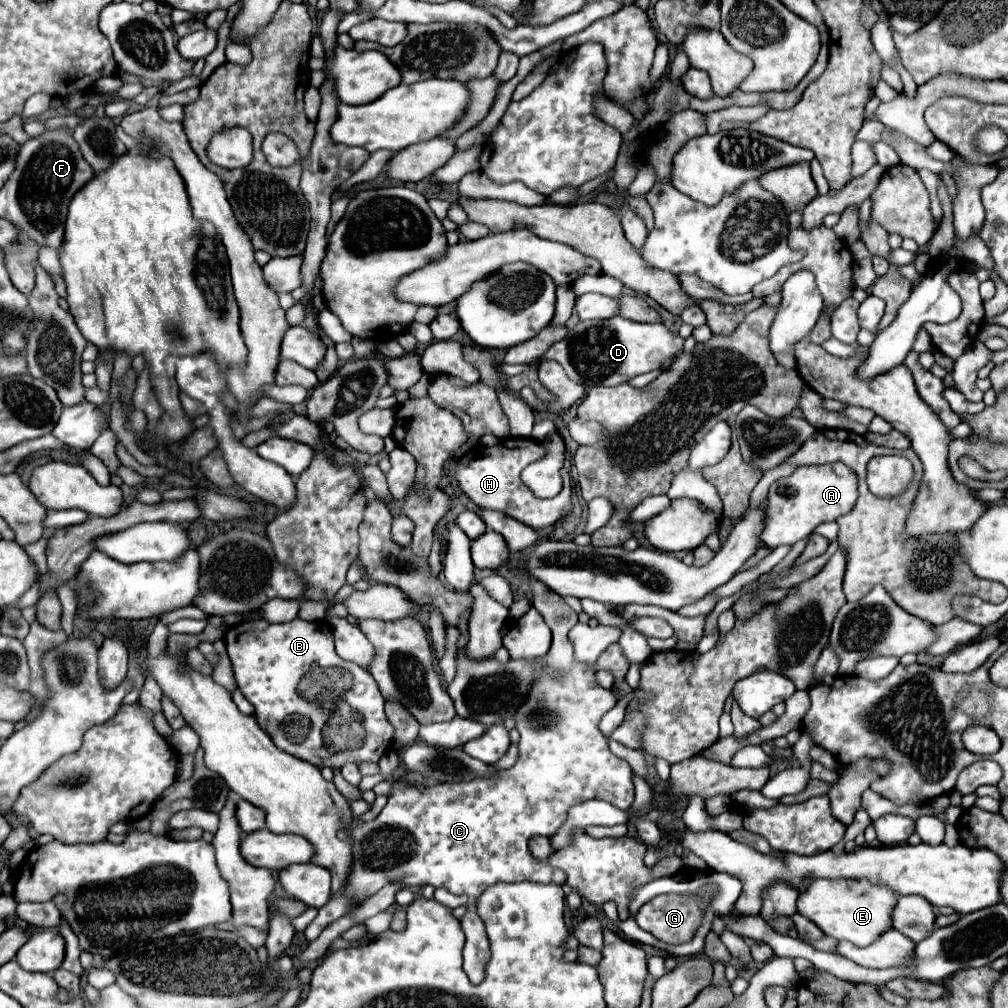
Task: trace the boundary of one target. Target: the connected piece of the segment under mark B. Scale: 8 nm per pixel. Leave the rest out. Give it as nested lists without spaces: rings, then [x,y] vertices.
[[[301,618],[285,624],[267,624],[265,620],[243,622],[227,630],[225,642],[241,692],[255,706],[255,718],[259,726],[269,732],[275,746],[281,750],[319,768],[341,768],[347,762],[379,762],[381,754],[391,748],[393,728],[385,718],[383,696],[373,676],[357,664],[343,660],[335,652],[333,632],[327,622],[307,622]]]

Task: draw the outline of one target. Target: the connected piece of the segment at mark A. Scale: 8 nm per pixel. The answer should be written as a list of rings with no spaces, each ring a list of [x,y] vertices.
[[[845,464],[801,466],[791,476],[777,480],[767,496],[767,526],[761,540],[769,548],[795,544],[809,538],[809,534],[823,522],[835,522],[847,514],[857,500],[857,476]]]

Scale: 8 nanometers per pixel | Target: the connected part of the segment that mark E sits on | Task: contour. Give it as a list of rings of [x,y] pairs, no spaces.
[[[819,878],[809,884],[809,888],[799,896],[797,900],[797,910],[815,922],[825,934],[837,938],[837,940],[849,940],[857,946],[867,946],[875,942],[875,938],[881,936],[881,932],[887,932],[893,928],[891,924],[891,914],[897,904],[897,894],[891,892],[885,884],[871,884],[869,880],[831,880],[831,878]]]

